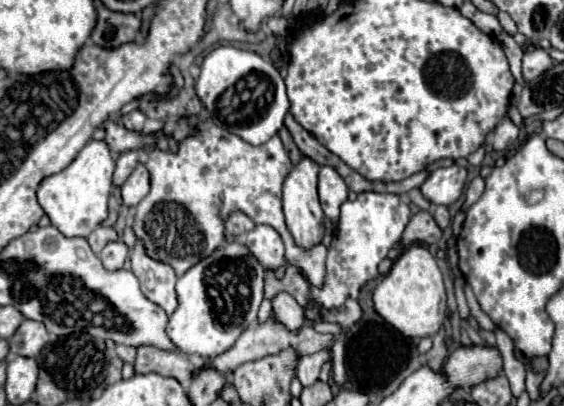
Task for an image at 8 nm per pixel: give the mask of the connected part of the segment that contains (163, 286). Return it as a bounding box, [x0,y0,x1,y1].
[130,241,178,315]

